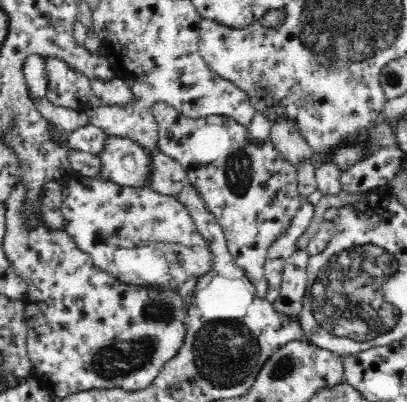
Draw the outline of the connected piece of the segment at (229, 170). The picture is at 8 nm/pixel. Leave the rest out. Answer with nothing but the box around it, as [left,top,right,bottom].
[152,101,307,299]

